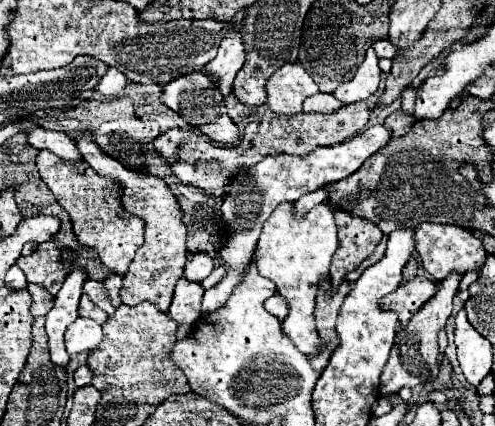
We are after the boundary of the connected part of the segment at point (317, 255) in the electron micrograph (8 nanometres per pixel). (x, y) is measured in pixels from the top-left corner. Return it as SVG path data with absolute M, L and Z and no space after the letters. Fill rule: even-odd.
M325 200L311 212L299 216L293 202L279 204L271 218L263 224L261 238L257 242L257 272L263 278L275 282L277 292L287 298L289 314L281 322L281 332L299 348L303 354L315 354L321 348L321 340L315 330L315 298L321 282L329 276L331 258L337 250L337 226L333 220L331 202Z

